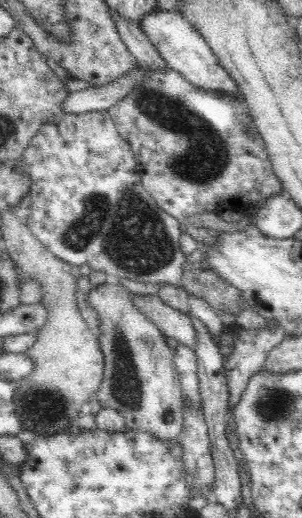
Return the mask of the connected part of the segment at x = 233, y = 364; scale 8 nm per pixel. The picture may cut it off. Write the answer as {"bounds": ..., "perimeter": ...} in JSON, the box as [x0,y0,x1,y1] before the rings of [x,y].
{"bounds":[209,318,286,412],"perimeter":[[[265,318],[264,327],[258,328],[243,328],[241,326],[231,325],[224,326],[221,333],[209,333],[211,340],[215,342],[215,346],[220,349],[221,346],[221,336],[227,331],[233,338],[233,344],[230,352],[227,354],[227,357],[224,357],[224,367],[222,373],[225,375],[226,380],[228,381],[228,391],[229,391],[229,400],[228,408],[231,412],[235,405],[240,401],[240,398],[245,392],[247,381],[259,371],[263,370],[263,365],[269,357],[269,352],[283,341],[286,336],[286,331],[273,319]]]}

